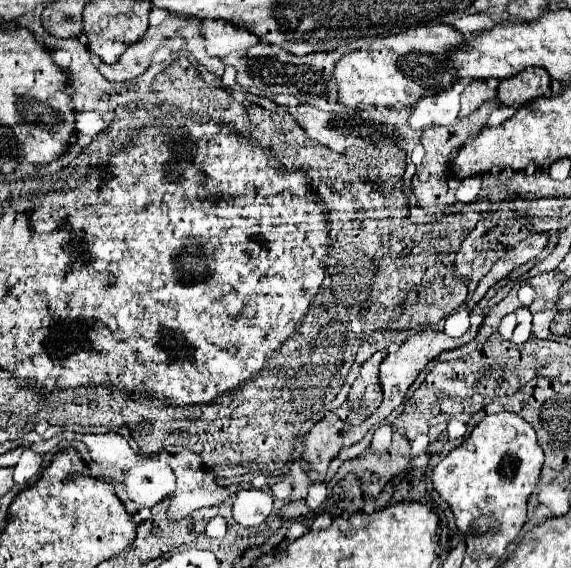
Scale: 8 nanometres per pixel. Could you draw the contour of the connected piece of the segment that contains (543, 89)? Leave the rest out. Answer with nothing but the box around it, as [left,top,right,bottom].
[497,68,551,106]

